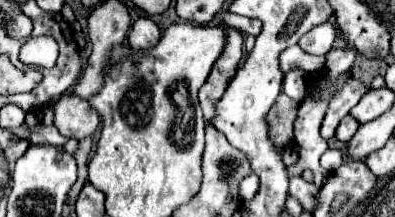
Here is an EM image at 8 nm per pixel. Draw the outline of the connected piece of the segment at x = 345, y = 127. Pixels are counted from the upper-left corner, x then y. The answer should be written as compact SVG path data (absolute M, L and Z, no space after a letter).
M347 115L347 117L343 117L343 121L339 123L339 127L337 127L337 133L335 133L335 137L339 139L339 141L343 141L343 143L347 143L353 135L355 135L355 131L357 131L357 127L359 127L359 121L355 121L351 115Z

